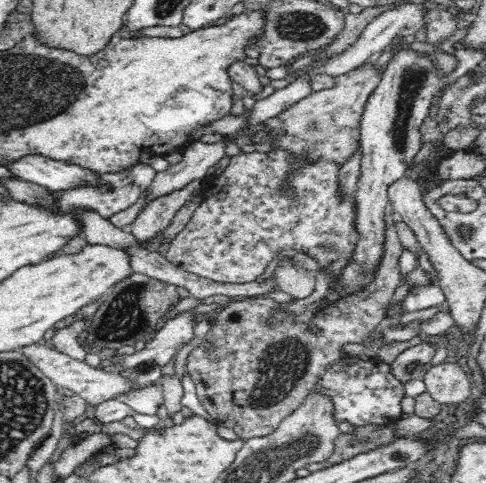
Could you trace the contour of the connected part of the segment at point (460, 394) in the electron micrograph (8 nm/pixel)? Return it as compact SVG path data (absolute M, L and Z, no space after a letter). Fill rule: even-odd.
M457 363L432 365L422 376L428 394L438 403L458 406L470 396L470 379Z

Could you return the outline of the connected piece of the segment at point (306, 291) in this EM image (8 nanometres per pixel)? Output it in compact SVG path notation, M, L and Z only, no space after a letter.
M293 260L282 261L275 270L277 288L295 300L306 298L315 287L314 272L295 266Z

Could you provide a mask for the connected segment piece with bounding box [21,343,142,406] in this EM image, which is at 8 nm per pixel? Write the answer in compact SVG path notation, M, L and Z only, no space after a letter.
M33 344L30 346L26 346L21 349L22 354L27 356L27 359L35 364L41 371L58 387L68 388L68 390L72 390L78 396L81 396L86 400L87 404L91 404L91 406L97 406L101 402L105 400L110 400L110 398L117 397L119 394L130 392L132 389L142 389L137 388L135 384L131 380L120 376L116 372L112 372L111 369L98 369L96 367L92 367L85 362L81 362L78 359L72 358L66 354L62 354L61 352L55 351L46 345Z

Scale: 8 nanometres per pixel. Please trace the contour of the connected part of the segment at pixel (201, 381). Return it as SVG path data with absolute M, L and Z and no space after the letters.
M387 224L383 260L374 280L366 288L344 296L338 302L332 302L332 306L314 314L311 322L317 332L310 331L309 325L305 323L298 323L303 312L284 312L284 318L277 320L275 314L281 309L281 304L274 299L253 297L244 301L232 301L227 307L218 310L212 316L215 323L203 342L187 356L185 368L194 381L198 400L204 410L218 424L232 428L242 441L272 434L279 427L280 421L296 410L314 390L315 384L327 371L327 366L346 357L340 348L364 342L380 326L380 322L386 317L385 310L393 292L401 281L398 258L402 249L393 224Z

